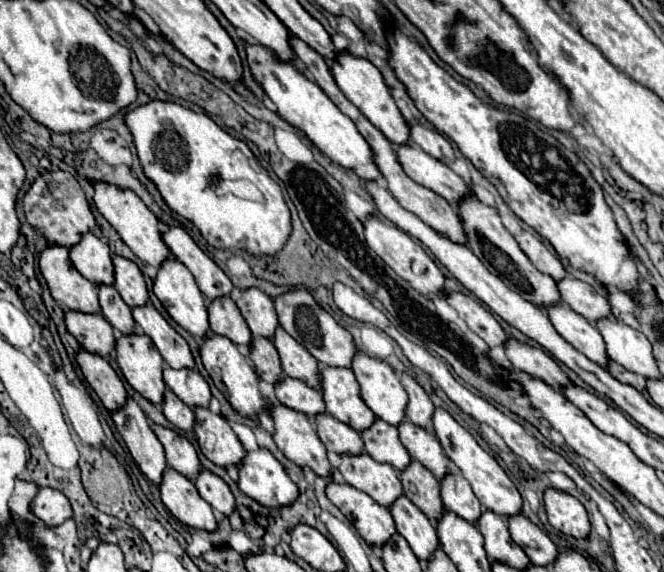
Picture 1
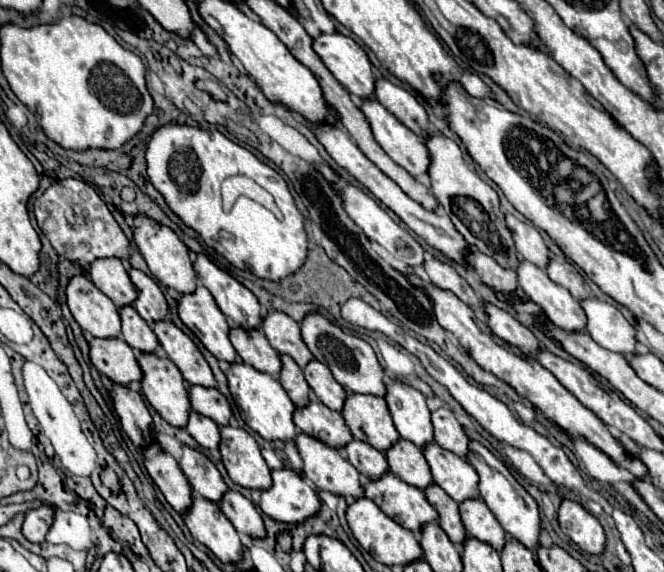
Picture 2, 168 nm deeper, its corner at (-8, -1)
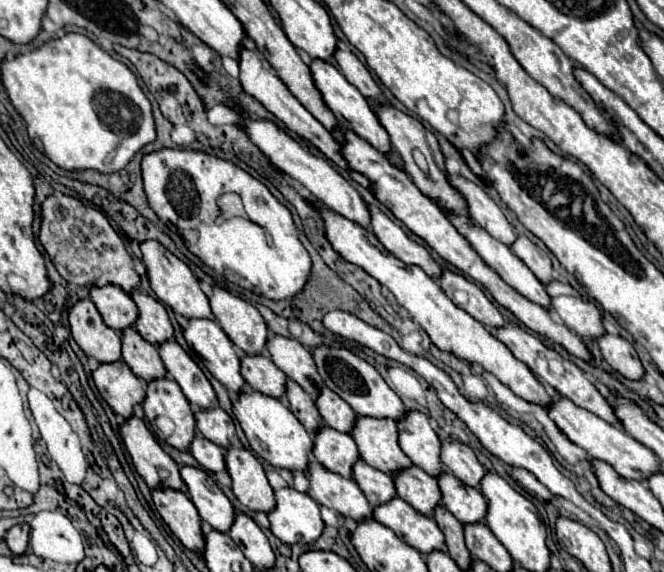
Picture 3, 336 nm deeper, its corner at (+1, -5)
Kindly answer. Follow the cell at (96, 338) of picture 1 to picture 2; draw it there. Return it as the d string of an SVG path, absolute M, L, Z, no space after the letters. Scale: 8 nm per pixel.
M113 337L107 341L91 339L91 363L109 381L127 387L131 381L141 381L143 371L135 359L135 351L121 339Z

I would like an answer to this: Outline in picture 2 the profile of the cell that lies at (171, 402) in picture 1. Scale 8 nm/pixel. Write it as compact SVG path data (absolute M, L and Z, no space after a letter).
M191 411L191 417L189 417L189 423L185 427L185 431L205 449L217 449L219 447L219 441L221 441L221 435L219 435L219 427L209 419L209 417L203 417L195 411Z

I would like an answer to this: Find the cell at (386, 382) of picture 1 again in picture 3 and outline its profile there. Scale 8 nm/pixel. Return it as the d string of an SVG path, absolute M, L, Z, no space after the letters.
M406 411L398 425L398 443L400 449L410 457L414 465L424 469L428 475L438 477L442 471L440 463L440 439L430 425L430 419L420 411Z

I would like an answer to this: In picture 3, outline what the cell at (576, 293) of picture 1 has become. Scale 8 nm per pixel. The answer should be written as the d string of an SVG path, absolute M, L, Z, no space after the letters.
M518 235L518 239L512 245L512 253L516 253L544 285L546 281L554 281L554 267L550 257L538 245L534 245L528 237Z

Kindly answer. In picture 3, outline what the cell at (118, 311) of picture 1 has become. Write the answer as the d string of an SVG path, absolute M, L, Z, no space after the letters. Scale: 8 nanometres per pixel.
M134 327L122 329L122 359L144 381L166 375L158 351L154 349L154 345L146 345L146 341L142 341L138 333L134 333Z

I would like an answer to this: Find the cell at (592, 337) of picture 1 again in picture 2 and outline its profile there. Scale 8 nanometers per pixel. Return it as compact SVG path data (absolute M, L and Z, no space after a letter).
M519 259L517 279L519 287L533 301L543 305L543 311L555 321L555 325L563 325L563 329L583 329L583 309L579 309L579 301L567 289L553 283L545 269Z

